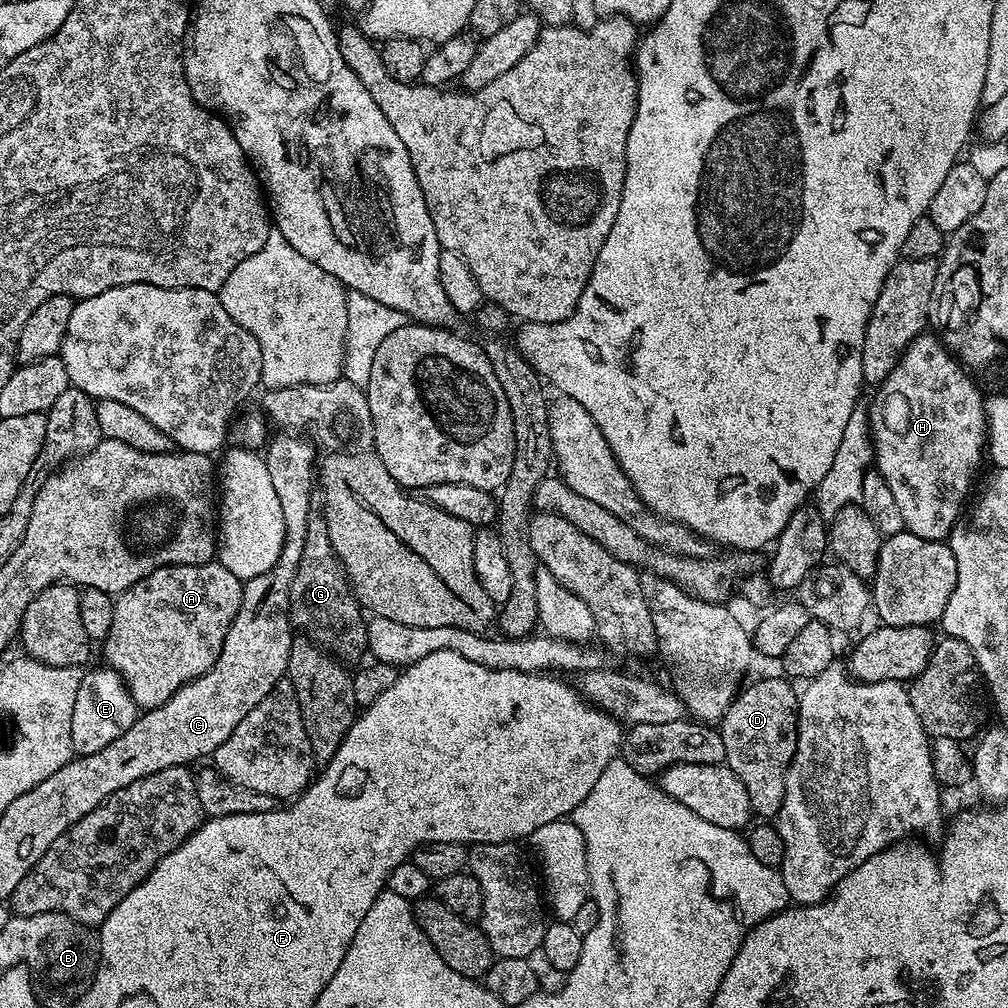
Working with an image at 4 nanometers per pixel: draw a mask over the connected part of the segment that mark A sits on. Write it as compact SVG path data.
M209 562L168 564L115 597L114 620L102 642L103 663L124 679L137 709L162 706L178 689L214 666L243 593L242 581L226 566Z

